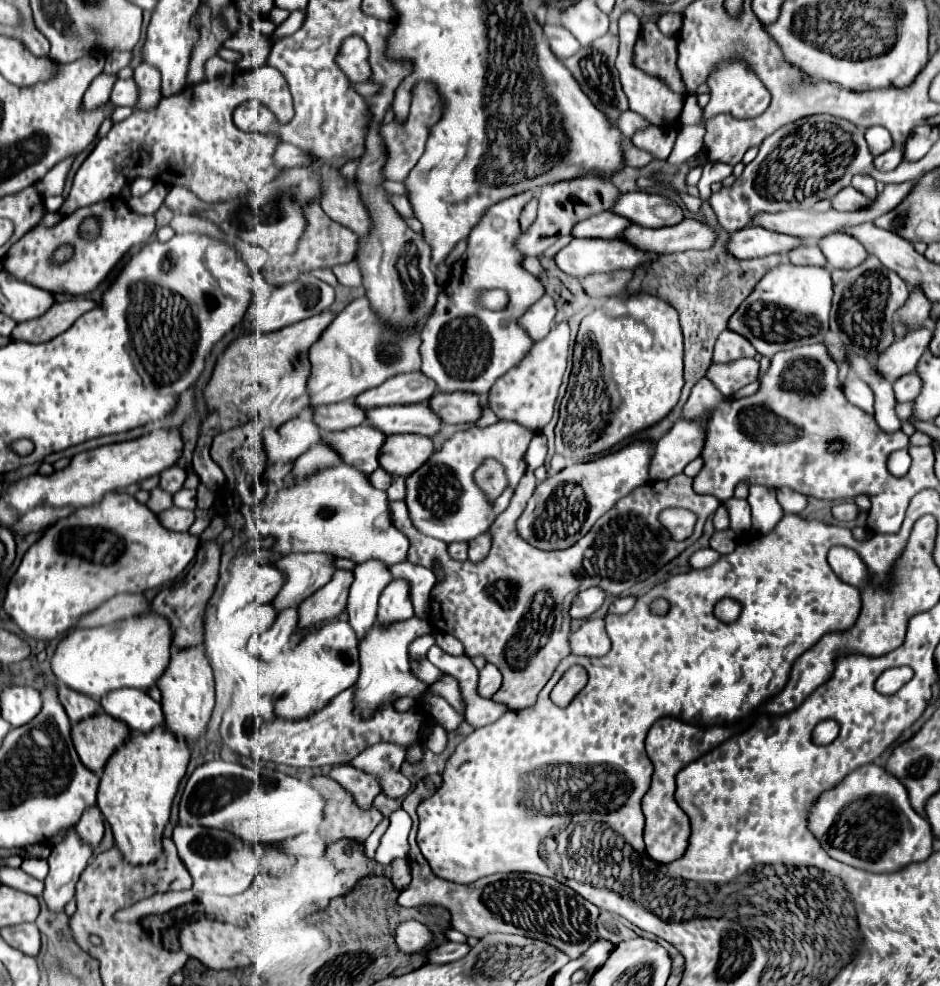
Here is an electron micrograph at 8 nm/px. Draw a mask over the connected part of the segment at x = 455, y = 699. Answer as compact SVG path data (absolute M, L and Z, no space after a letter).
M441 675L437 685L429 685L429 691L431 693L437 693L441 697L445 697L459 713L465 711L465 705L463 705L463 699L461 699L461 691L459 691L459 685L457 681L451 677L451 675Z

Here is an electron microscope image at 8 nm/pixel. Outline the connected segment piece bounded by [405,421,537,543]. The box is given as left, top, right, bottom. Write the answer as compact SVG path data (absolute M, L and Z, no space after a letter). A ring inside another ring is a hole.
M497 421L485 429L469 427L467 431L457 431L443 443L441 449L433 453L433 457L429 457L429 461L425 461L425 465L421 465L421 469L407 477L405 503L415 527L445 543L471 541L485 533L493 523L493 517L507 509L513 497L513 489L527 469L525 451L535 435L537 433L533 433L533 429L517 425L517 421ZM487 457L495 457L499 463L503 463L509 477L509 487L495 501L495 505L487 503L483 491L473 481L473 471Z

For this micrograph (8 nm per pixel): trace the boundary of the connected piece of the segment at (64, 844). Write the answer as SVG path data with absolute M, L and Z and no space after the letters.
M69 827L65 837L53 847L49 855L49 875L43 881L43 899L51 911L63 911L65 903L73 899L75 883L91 857L93 847L81 841L75 827Z

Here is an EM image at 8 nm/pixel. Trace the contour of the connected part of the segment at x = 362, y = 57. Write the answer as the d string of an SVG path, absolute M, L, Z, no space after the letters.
M357 35L347 37L337 53L337 65L349 77L349 81L369 81L371 71L365 41L361 41Z

